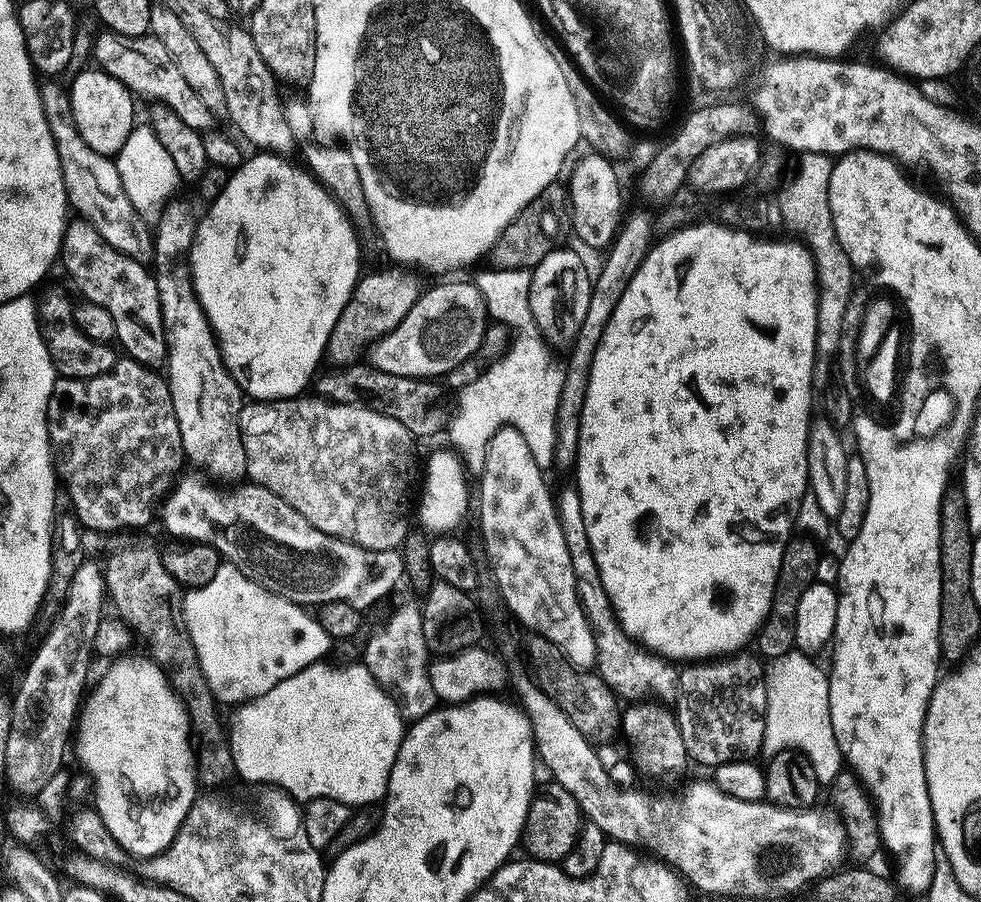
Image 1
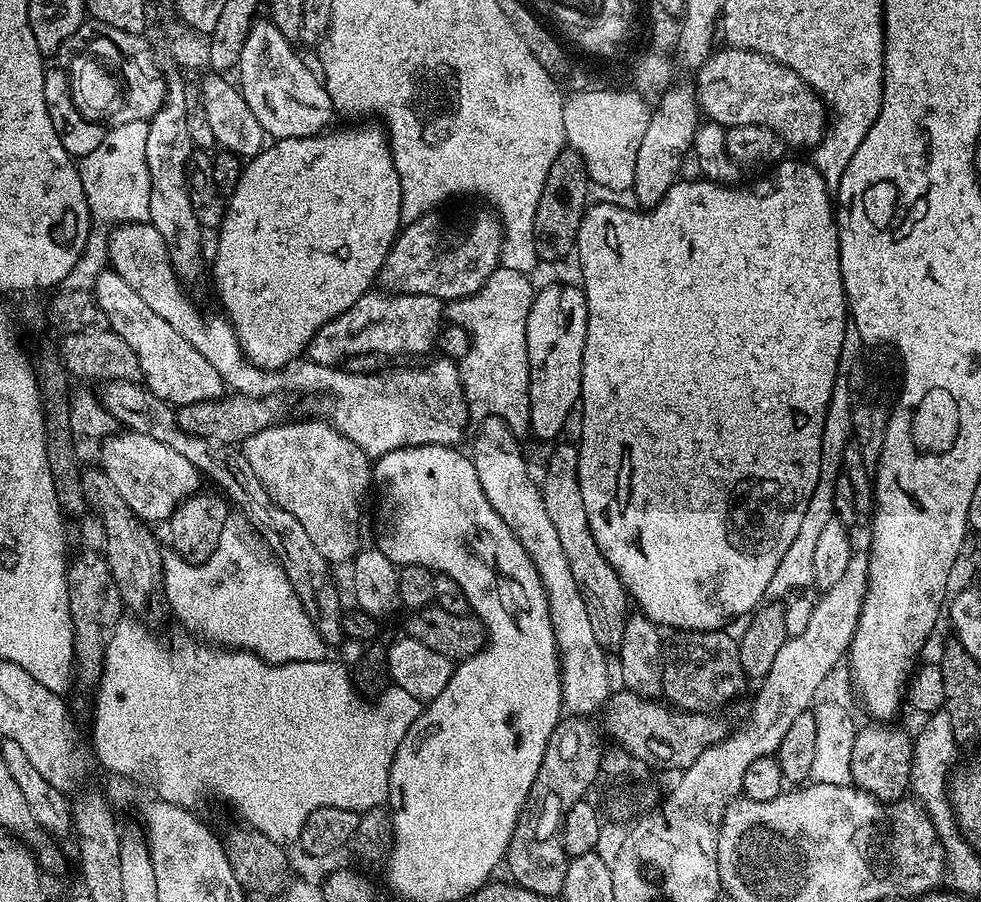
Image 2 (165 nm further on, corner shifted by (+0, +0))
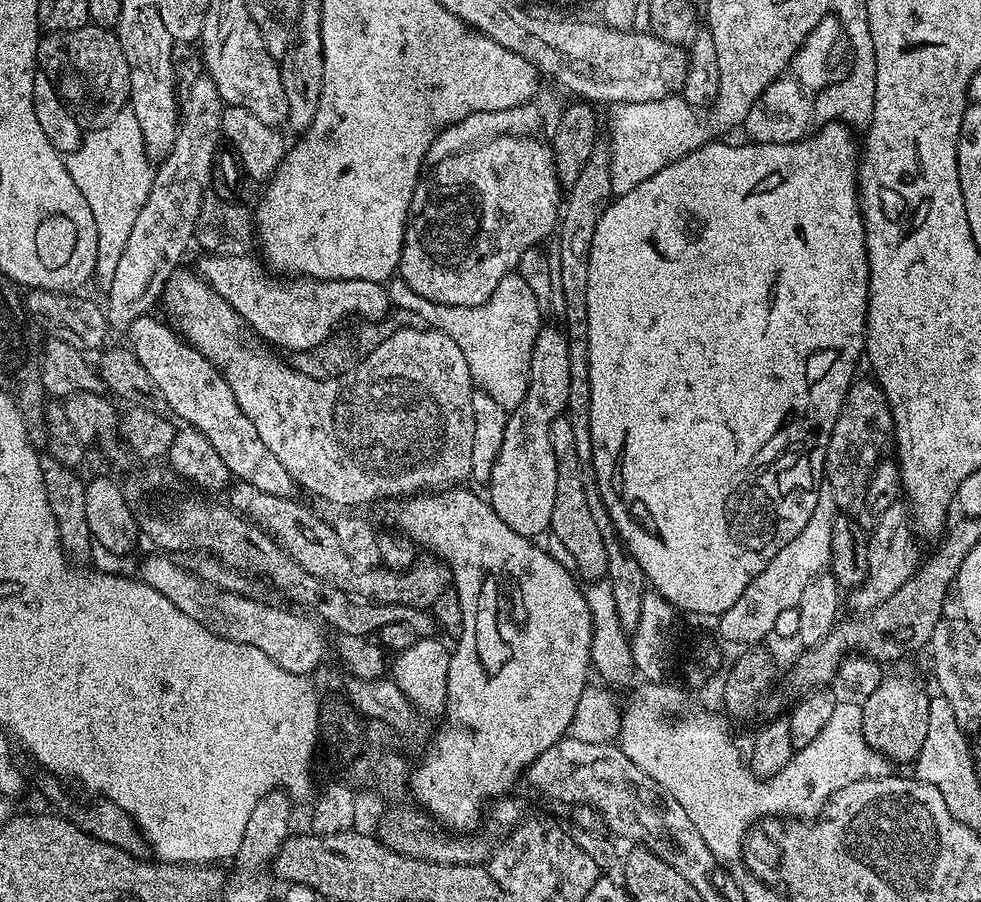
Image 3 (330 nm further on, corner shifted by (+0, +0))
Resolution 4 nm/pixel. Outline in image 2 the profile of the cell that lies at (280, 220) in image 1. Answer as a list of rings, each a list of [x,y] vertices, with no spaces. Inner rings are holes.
[[[379,127],[376,128],[360,128],[357,132],[332,132],[333,130],[325,131],[319,136],[307,136],[306,138],[286,138],[285,140],[277,140],[269,143],[267,146],[261,148],[258,155],[251,157],[245,163],[244,173],[242,178],[238,178],[238,186],[227,197],[226,207],[224,210],[224,217],[220,223],[216,236],[216,257],[210,260],[210,268],[212,264],[212,280],[216,283],[216,292],[220,295],[220,304],[223,315],[232,324],[232,329],[236,332],[236,337],[240,343],[240,348],[244,351],[244,357],[254,366],[263,368],[265,372],[275,372],[283,370],[293,363],[297,358],[305,355],[309,342],[314,338],[314,334],[322,326],[326,326],[326,322],[330,322],[334,318],[338,318],[338,314],[342,314],[346,310],[350,310],[350,306],[354,306],[354,302],[358,302],[358,298],[362,298],[366,293],[377,283],[382,266],[386,262],[386,258],[390,254],[392,244],[396,241],[397,236],[402,231],[402,221],[400,219],[400,211],[402,210],[402,186],[398,178],[398,170],[394,170],[394,158],[392,151],[388,149],[387,135]]]

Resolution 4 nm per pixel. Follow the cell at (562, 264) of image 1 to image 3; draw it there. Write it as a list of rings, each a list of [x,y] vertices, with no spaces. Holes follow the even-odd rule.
[[[541,327],[536,346],[532,351],[530,374],[526,398],[516,408],[511,409],[506,422],[506,438],[502,438],[502,450],[492,467],[492,477],[486,482],[487,495],[490,497],[492,509],[517,534],[529,538],[540,538],[552,527],[554,514],[554,494],[558,481],[556,455],[554,446],[550,446],[550,426],[565,415],[570,398],[570,354],[568,353],[568,337],[556,328]]]

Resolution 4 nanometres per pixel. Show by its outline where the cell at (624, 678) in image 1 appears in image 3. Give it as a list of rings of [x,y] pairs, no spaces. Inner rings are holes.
[[[566,418],[556,420],[550,426],[550,446],[554,446],[556,469],[560,482],[560,495],[554,494],[551,535],[558,542],[562,542],[566,550],[570,550],[576,563],[575,571],[585,581],[595,582],[605,579],[608,574],[606,546],[602,542],[602,530],[598,530],[598,522],[594,522],[594,517],[590,514],[590,505],[586,502],[586,490],[584,489],[586,476],[585,473],[580,473],[582,465],[574,446],[574,426],[570,426]]]

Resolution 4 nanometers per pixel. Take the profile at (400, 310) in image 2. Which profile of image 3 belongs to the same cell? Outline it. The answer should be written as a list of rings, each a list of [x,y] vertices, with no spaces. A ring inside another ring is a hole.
[[[204,254],[201,257],[198,275],[214,291],[222,294],[226,302],[230,302],[230,306],[261,341],[277,349],[285,348],[289,354],[317,348],[333,335],[332,327],[347,316],[361,316],[364,320],[372,320],[368,322],[380,322],[392,308],[388,289],[378,280],[313,280],[306,276],[281,278],[269,271],[259,259],[256,261],[252,254]]]

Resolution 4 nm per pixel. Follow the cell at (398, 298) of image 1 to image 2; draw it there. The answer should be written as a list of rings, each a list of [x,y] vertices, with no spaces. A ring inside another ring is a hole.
[[[483,207],[472,208],[468,213],[433,210],[424,213],[417,220],[405,223],[382,266],[378,277],[379,287],[392,294],[436,296],[441,302],[460,300],[464,296],[475,294],[488,281],[493,270],[502,264],[502,224],[491,207]]]

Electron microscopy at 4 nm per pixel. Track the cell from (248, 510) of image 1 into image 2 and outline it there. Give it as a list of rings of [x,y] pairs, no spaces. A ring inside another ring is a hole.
[[[131,430],[117,431],[101,444],[98,460],[134,516],[144,522],[168,521],[180,501],[193,496],[202,488],[202,474],[190,466],[187,458],[182,458],[182,454],[170,450],[170,446],[162,442],[154,442],[154,438],[146,434]]]

